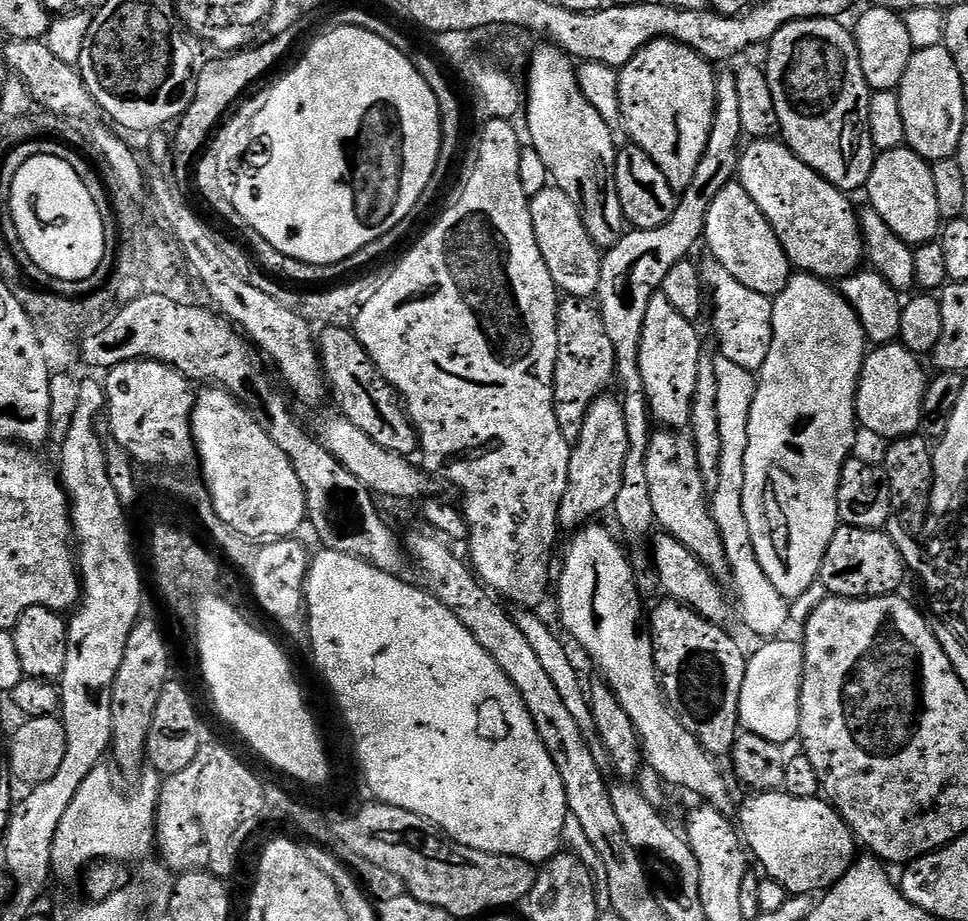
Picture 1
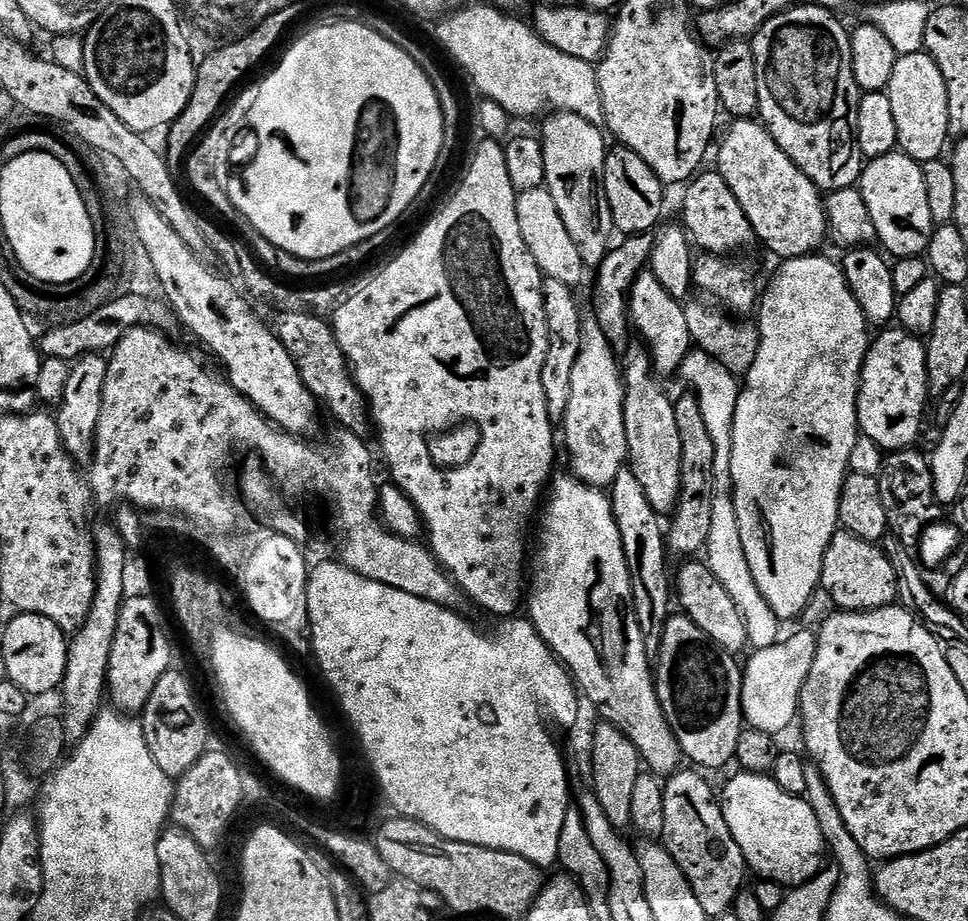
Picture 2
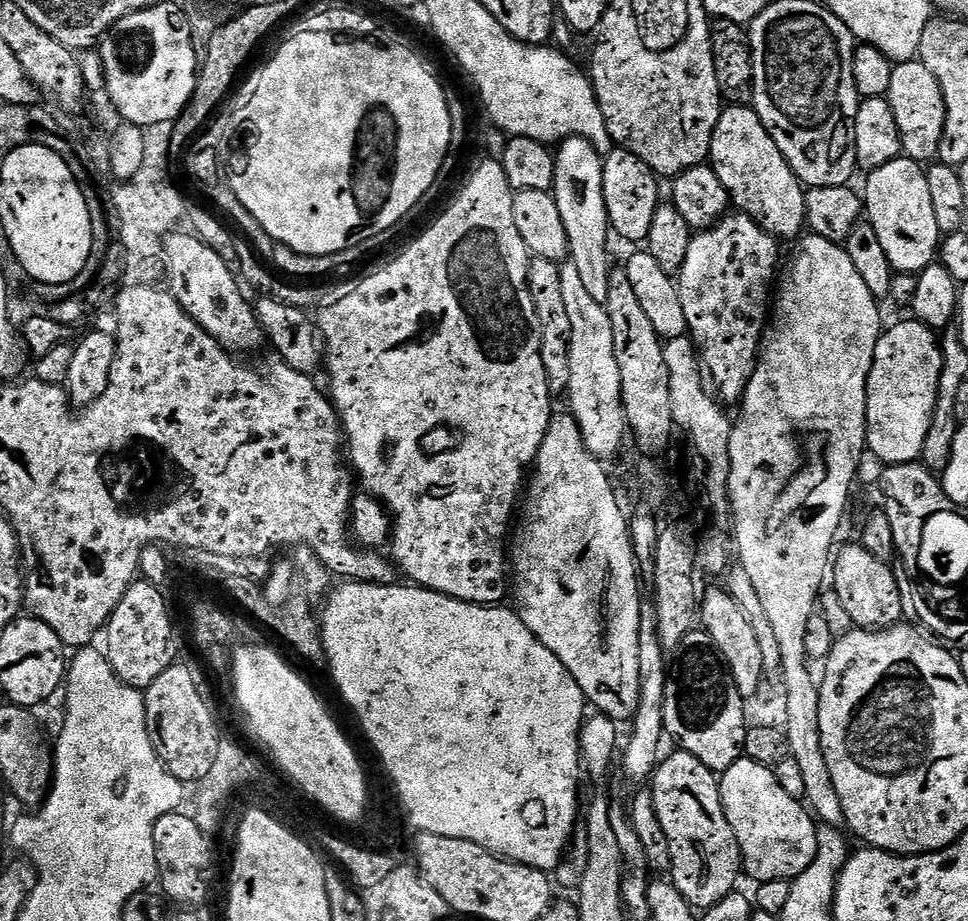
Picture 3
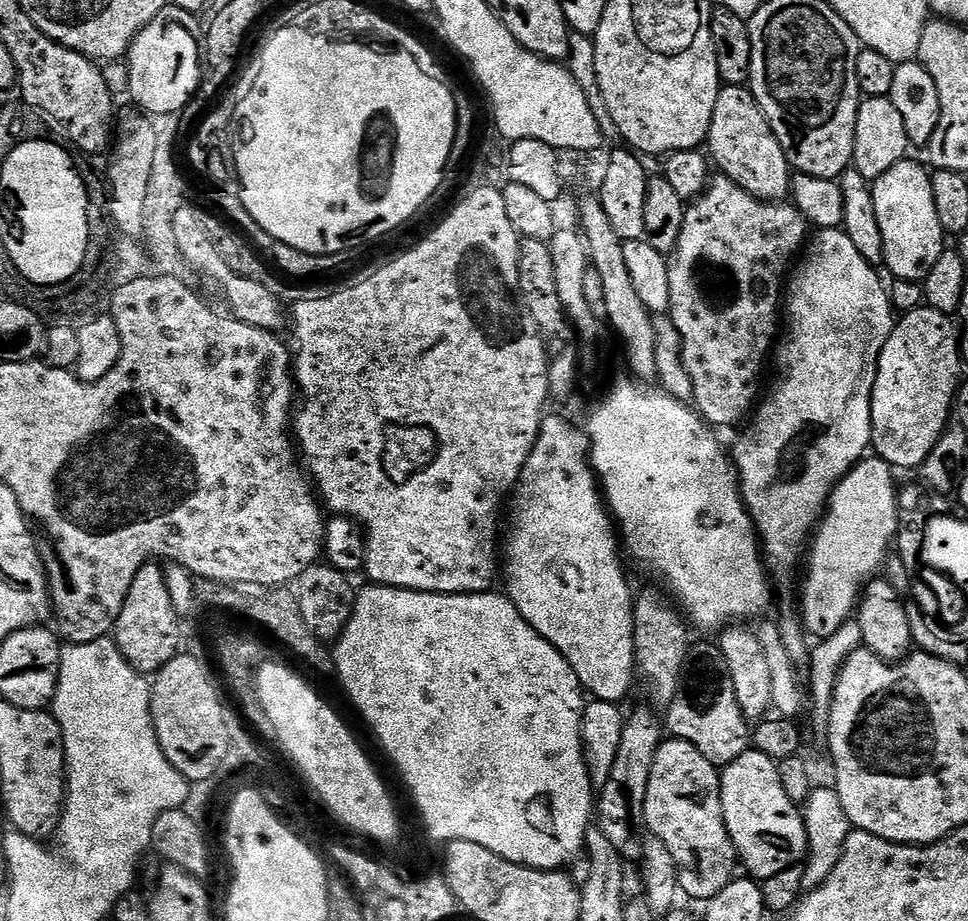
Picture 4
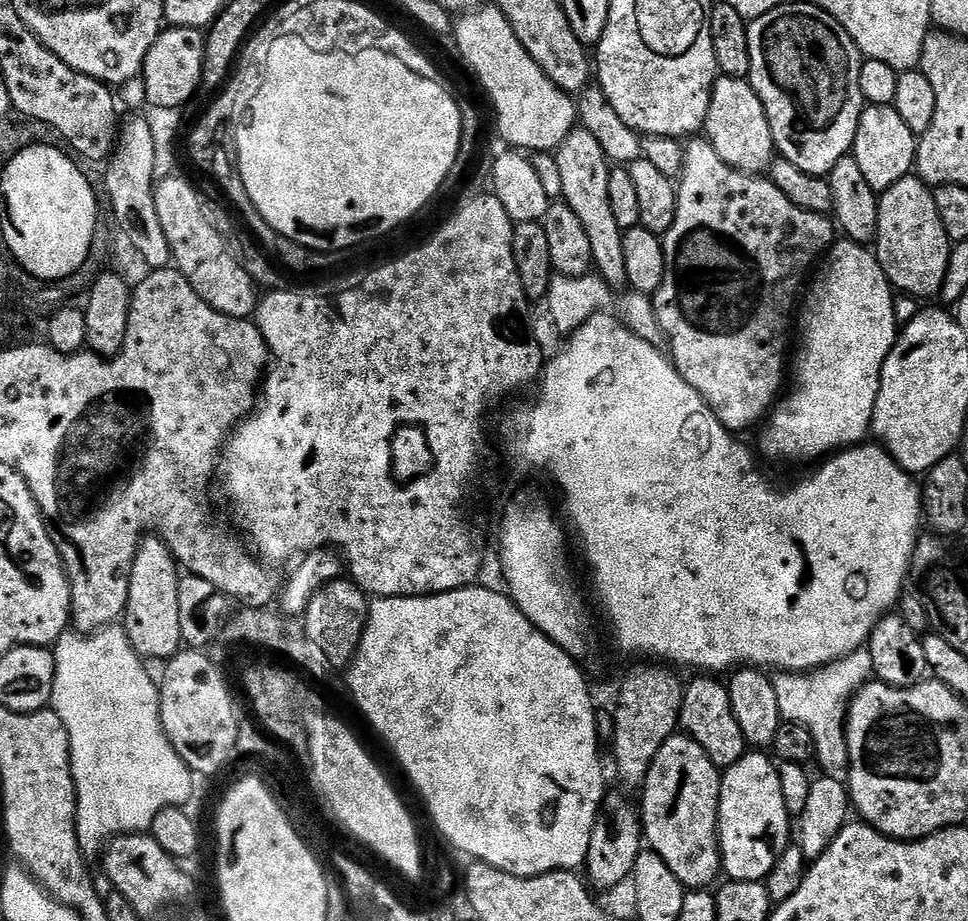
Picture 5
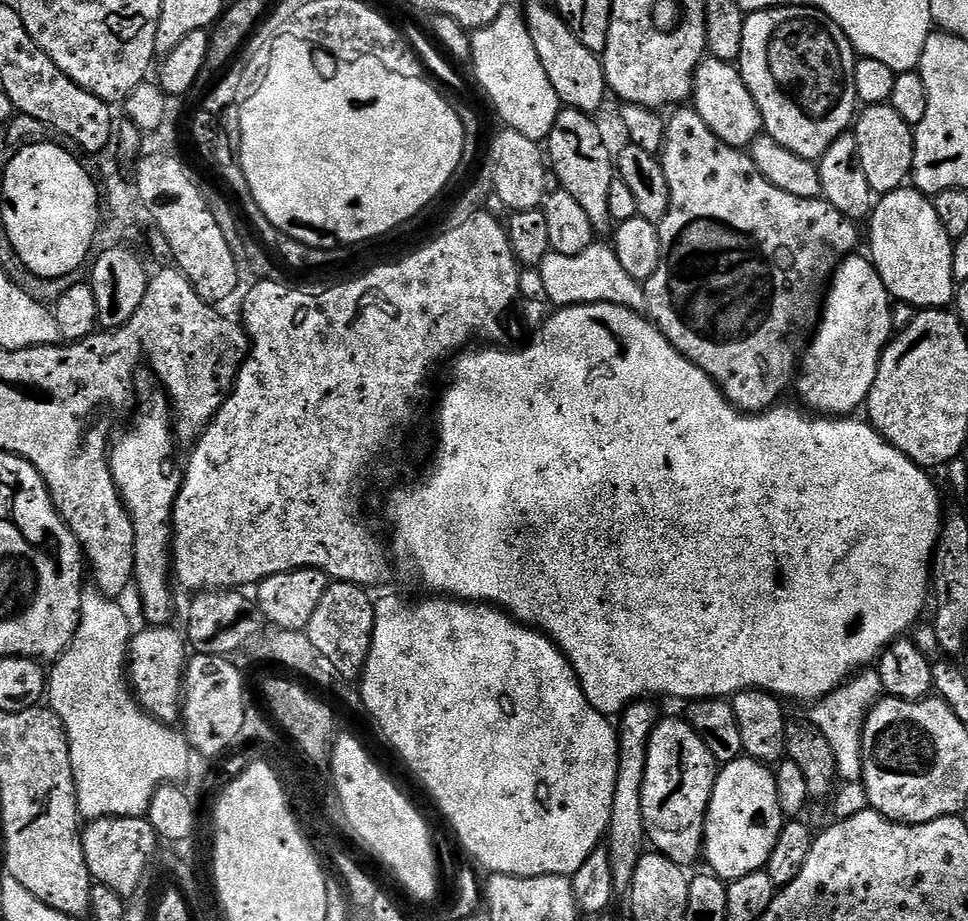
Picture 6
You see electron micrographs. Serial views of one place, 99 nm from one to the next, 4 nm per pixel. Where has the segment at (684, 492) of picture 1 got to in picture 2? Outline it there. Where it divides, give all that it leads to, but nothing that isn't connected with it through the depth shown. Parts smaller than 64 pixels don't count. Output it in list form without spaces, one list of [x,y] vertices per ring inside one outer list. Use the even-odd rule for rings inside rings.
[[[629,343],[623,356],[627,463],[633,475],[640,478],[642,490],[646,490],[646,498],[650,498],[650,506],[654,506],[656,512],[668,514],[675,508],[676,499],[680,497],[680,460],[683,458],[674,400],[664,393],[664,388],[660,385],[663,383],[658,379],[652,366],[652,357],[643,343]]]

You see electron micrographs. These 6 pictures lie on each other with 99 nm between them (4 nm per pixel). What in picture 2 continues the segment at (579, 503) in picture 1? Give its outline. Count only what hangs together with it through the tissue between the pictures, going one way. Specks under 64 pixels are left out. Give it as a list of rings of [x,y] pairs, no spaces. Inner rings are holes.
[[[595,315],[582,318],[582,342],[574,363],[569,365],[568,400],[564,414],[564,438],[570,460],[571,473],[577,480],[601,490],[611,487],[617,474],[625,469],[628,458],[624,416],[624,383],[615,349],[602,331]]]

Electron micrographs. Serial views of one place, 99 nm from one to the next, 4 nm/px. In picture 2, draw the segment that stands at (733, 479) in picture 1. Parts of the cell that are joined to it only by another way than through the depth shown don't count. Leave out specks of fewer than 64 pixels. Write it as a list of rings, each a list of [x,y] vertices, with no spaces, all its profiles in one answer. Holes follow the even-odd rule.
[[[697,348],[688,352],[680,364],[678,374],[693,388],[691,391],[698,401],[703,422],[714,448],[712,490],[714,514],[710,518],[710,538],[706,545],[706,563],[708,569],[714,574],[714,578],[718,578],[718,582],[722,582],[722,586],[726,586],[726,594],[730,594],[730,598],[734,598],[734,606],[738,606],[744,619],[749,645],[753,649],[769,648],[781,639],[782,621],[767,604],[767,600],[763,598],[762,591],[758,590],[758,586],[755,585],[750,563],[747,562],[746,553],[742,548],[738,518],[736,517],[736,503],[732,497],[734,486],[730,470],[730,454],[733,450],[733,420],[734,412],[737,410],[737,400],[740,397],[740,382],[734,374],[726,371],[720,362]]]

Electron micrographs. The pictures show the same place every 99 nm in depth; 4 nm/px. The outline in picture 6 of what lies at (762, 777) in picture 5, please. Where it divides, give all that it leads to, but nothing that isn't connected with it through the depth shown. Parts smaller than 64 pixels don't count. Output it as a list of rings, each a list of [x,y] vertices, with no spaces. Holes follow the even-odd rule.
[[[731,760],[716,774],[714,794],[704,819],[703,859],[708,859],[707,867],[725,882],[764,870],[785,823],[773,769],[759,760]]]

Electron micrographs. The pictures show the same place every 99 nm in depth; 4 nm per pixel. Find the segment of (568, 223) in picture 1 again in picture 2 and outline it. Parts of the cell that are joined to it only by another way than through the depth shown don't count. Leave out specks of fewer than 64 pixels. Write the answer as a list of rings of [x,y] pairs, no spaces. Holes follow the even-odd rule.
[[[541,186],[521,191],[516,198],[516,209],[522,238],[526,242],[528,253],[540,267],[541,273],[549,280],[579,285],[579,280],[586,274],[586,267],[577,246],[567,233],[566,223],[563,222],[562,214],[559,213],[558,206],[555,205],[554,198],[547,188]]]

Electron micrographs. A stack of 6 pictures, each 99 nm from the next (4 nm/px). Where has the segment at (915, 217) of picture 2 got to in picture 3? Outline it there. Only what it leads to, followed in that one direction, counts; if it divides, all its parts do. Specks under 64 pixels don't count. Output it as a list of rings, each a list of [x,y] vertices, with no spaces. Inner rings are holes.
[[[901,158],[886,162],[886,166],[878,166],[867,173],[862,199],[867,223],[874,226],[874,234],[882,238],[882,250],[886,250],[886,258],[890,258],[896,272],[918,274],[931,264],[937,263],[942,233],[938,230],[938,222],[934,218],[934,205],[930,199],[930,186],[926,186],[926,171],[917,161]]]

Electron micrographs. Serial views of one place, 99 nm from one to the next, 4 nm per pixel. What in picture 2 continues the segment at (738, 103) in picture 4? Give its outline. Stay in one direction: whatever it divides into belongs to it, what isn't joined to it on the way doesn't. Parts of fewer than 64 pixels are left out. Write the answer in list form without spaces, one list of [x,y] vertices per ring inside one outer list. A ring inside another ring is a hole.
[[[733,119],[731,123],[724,141],[720,144],[718,171],[726,186],[730,186],[734,198],[738,198],[755,239],[761,240],[774,255],[780,256],[781,261],[813,255],[819,249],[816,247],[828,236],[828,216],[824,212],[821,189],[817,188],[816,183],[781,150],[763,123],[755,119]]]

